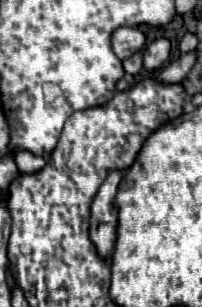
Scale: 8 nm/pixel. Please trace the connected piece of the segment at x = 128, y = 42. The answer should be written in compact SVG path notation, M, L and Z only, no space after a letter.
M120 27L112 35L112 49L118 59L128 59L140 51L146 43L146 35L136 27Z

